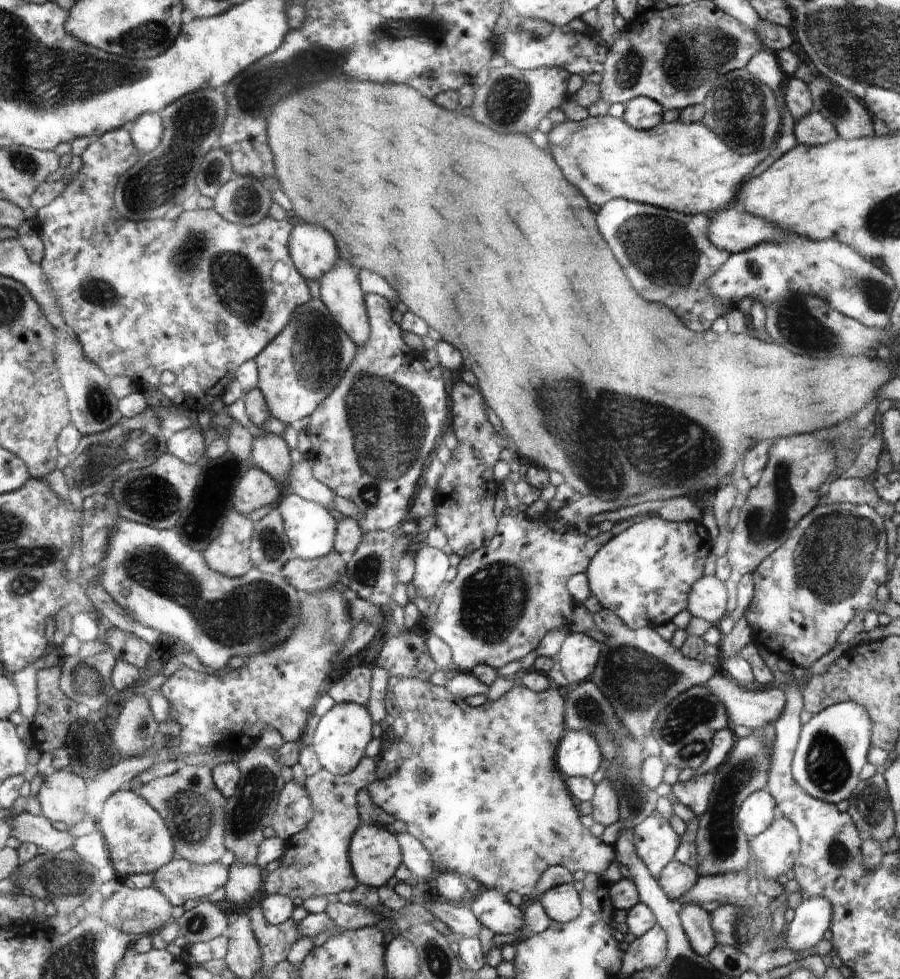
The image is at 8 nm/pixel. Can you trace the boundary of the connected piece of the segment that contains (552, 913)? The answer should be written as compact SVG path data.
M561 884L549 888L540 898L540 906L551 921L568 924L581 915L581 894L573 884Z

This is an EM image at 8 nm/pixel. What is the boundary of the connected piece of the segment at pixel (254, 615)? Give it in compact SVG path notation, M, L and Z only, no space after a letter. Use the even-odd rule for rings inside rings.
M124 517L116 526L120 528L120 532L118 528L112 530L112 546L104 564L106 570L103 570L100 578L106 590L116 598L116 602L122 608L132 612L132 616L136 616L142 624L161 633L172 634L188 646L192 646L194 652L202 658L202 662L212 666L214 670L226 668L234 656L252 658L258 652L264 652L276 646L278 642L284 642L302 624L302 596L286 577L266 574L261 569L252 567L246 572L246 576L232 578L212 570L204 554L184 544L184 540L174 530L150 528L138 522L130 522Z

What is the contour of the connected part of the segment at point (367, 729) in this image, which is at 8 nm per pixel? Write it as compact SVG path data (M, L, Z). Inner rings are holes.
M335 704L334 707L320 718L314 730L311 746L322 769L336 775L345 775L360 766L364 748L372 740L372 714L368 714L361 704Z

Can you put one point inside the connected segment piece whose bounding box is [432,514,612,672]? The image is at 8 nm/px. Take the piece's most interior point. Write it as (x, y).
(503, 600)

